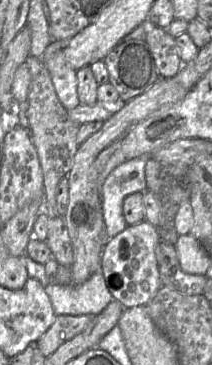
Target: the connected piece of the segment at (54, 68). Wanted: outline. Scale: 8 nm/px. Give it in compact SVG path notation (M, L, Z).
M62 58L48 59L45 66L62 105L67 110L79 106L77 71L66 65Z

